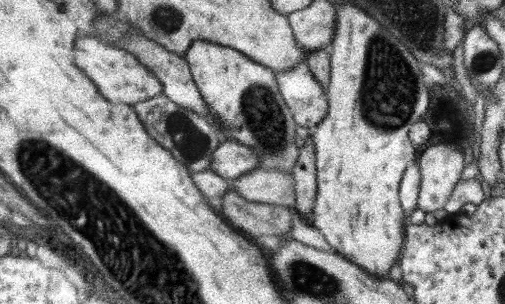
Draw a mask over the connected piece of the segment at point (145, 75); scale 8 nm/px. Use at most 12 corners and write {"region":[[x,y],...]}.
{"region":[[96,36],[74,41],[74,64],[112,103],[160,95],[132,53]]}

